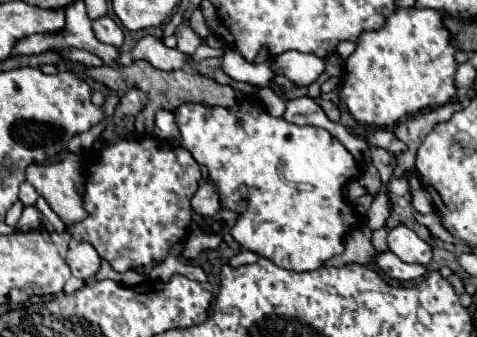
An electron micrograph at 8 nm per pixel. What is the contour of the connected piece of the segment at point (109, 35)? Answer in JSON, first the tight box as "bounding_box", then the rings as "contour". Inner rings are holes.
{"bounding_box":[92,16,124,48],"contour":[[[108,16],[98,18],[98,20],[92,22],[92,28],[94,28],[96,38],[98,38],[100,42],[112,44],[112,46],[116,46],[116,48],[120,48],[120,46],[124,44],[124,34],[122,34],[120,26],[118,26],[112,18],[108,18]]]}

